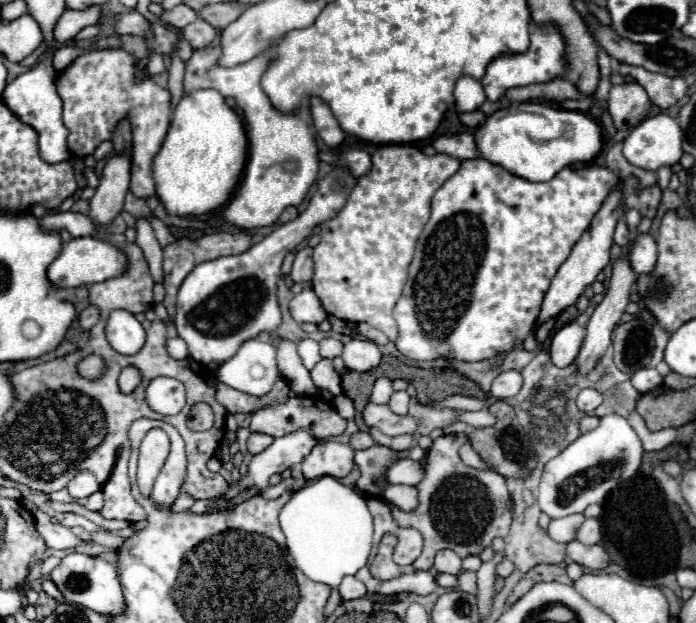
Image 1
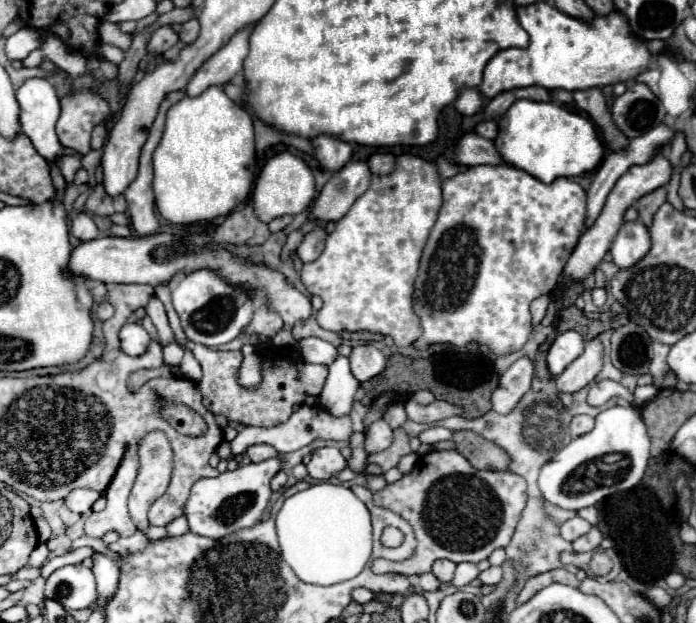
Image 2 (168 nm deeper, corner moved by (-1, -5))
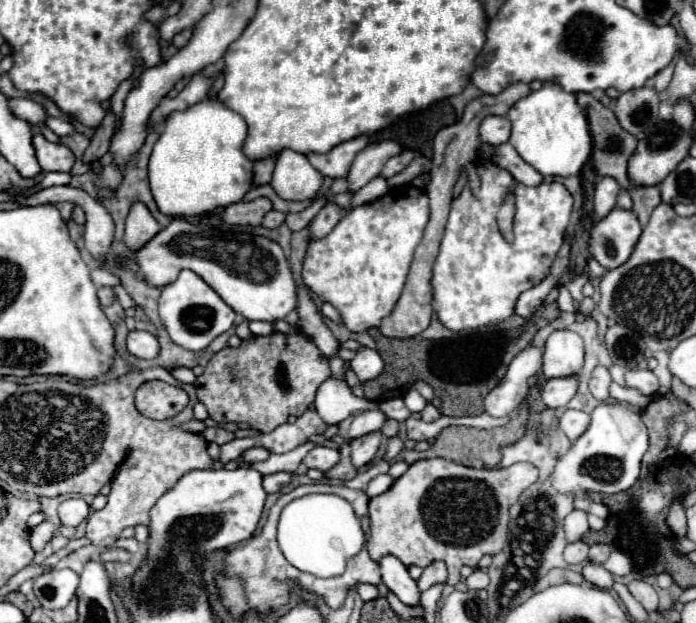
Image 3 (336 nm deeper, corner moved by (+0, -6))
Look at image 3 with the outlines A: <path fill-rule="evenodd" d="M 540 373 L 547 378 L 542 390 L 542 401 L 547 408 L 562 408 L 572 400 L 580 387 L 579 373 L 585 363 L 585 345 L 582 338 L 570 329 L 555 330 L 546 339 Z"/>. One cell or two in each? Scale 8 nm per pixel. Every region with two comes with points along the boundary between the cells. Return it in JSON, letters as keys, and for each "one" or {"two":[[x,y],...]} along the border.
{"A":{"two":[[578,373],[562,376],[547,379]]}}

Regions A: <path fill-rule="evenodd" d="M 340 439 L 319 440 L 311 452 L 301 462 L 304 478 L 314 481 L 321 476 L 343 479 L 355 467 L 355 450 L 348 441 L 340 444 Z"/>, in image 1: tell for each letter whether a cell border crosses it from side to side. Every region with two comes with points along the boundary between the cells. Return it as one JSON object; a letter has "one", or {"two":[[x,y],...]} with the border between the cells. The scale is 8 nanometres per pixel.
{"A":"one"}

